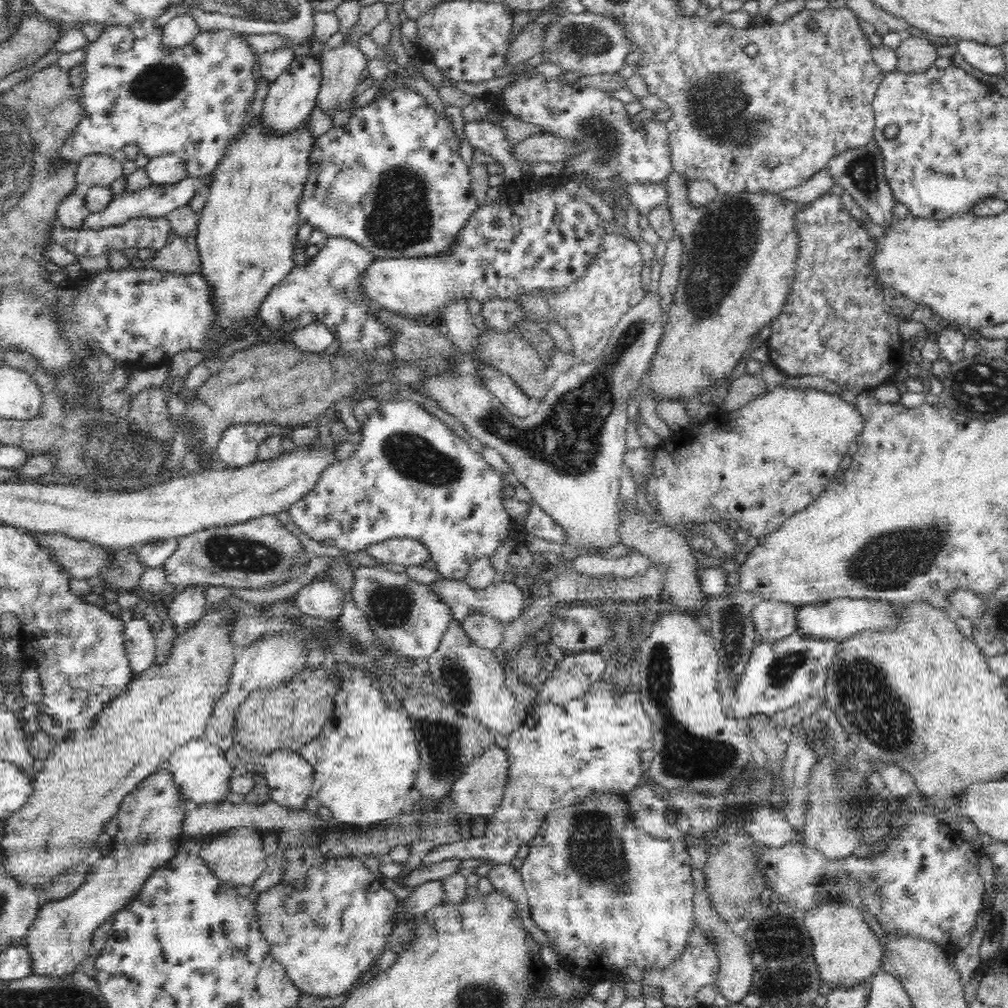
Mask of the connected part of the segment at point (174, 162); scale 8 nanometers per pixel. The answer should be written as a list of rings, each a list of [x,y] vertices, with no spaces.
[[[178,155],[155,156],[145,166],[152,183],[176,184],[189,176],[186,163]]]

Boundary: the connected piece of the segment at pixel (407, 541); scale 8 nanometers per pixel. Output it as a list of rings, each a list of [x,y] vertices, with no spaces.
[[[389,538],[364,548],[363,553],[376,558],[377,562],[391,562],[404,566],[423,567],[431,559],[430,551],[425,544],[415,538]]]

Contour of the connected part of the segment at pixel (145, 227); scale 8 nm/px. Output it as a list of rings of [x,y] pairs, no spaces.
[[[138,216],[124,222],[124,224],[110,227],[100,232],[66,229],[58,218],[55,219],[50,226],[51,228],[45,231],[49,239],[54,240],[54,242],[64,247],[64,249],[80,257],[98,257],[99,255],[106,255],[111,252],[110,249],[122,251],[125,248],[136,248],[160,251],[167,244],[166,240],[168,240],[170,230],[173,230],[169,220],[165,216]]]

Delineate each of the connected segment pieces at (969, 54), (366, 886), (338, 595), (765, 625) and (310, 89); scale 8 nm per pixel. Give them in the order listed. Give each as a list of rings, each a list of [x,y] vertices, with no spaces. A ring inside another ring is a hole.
[[[960,39],[956,45],[957,52],[973,68],[977,68],[986,75],[1002,75],[1006,72],[1007,64],[1001,47],[964,39]]]
[[[334,858],[325,860],[325,862],[320,865],[312,866],[312,868],[306,872],[306,876],[304,876],[304,886],[300,886],[300,888],[297,888],[291,881],[285,882],[285,880],[282,880],[281,882],[278,882],[276,886],[268,888],[266,892],[260,892],[257,903],[255,904],[255,909],[259,922],[259,929],[262,931],[262,934],[266,937],[266,940],[270,945],[272,956],[284,965],[288,978],[292,980],[301,993],[325,998],[341,996],[345,993],[348,994],[351,990],[350,988],[354,988],[358,978],[362,976],[366,971],[366,968],[370,968],[370,966],[376,962],[376,958],[379,959],[381,954],[386,950],[386,944],[389,941],[389,936],[393,930],[393,915],[397,910],[399,903],[400,900],[390,892],[390,890],[387,890],[382,886],[382,882],[370,872],[368,867],[366,867],[362,861],[356,860],[356,858]]]
[[[332,579],[312,581],[298,590],[295,603],[302,614],[337,620],[344,608],[344,591]]]
[[[761,601],[752,610],[756,634],[764,641],[775,642],[796,630],[797,605],[776,601]]]
[[[313,55],[295,56],[292,64],[270,84],[261,114],[258,116],[268,135],[287,135],[306,124],[317,105],[321,78],[321,63],[318,63]]]

